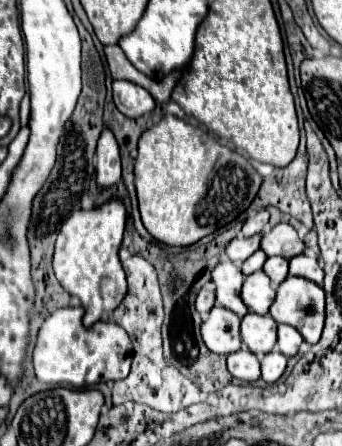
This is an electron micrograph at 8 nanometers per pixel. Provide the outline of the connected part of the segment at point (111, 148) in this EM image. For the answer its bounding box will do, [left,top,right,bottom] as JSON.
[96,128,122,188]

